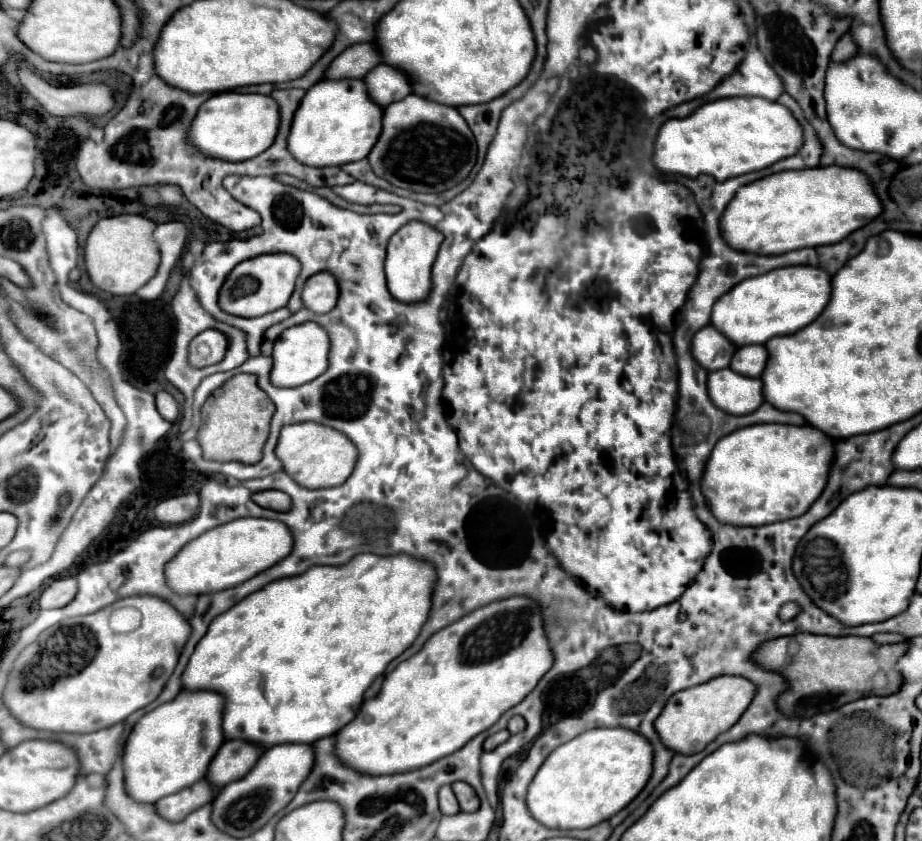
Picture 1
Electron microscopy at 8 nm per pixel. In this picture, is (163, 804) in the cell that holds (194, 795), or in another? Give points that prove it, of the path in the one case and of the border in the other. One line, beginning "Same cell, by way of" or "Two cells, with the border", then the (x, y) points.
Same cell, by way of (172, 811)

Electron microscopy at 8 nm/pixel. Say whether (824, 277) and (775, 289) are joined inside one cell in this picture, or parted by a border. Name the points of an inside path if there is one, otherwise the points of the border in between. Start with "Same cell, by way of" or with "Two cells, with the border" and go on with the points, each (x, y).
Same cell, by way of (820, 299)

